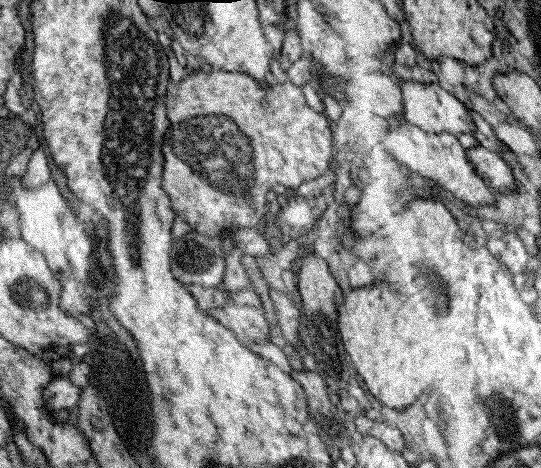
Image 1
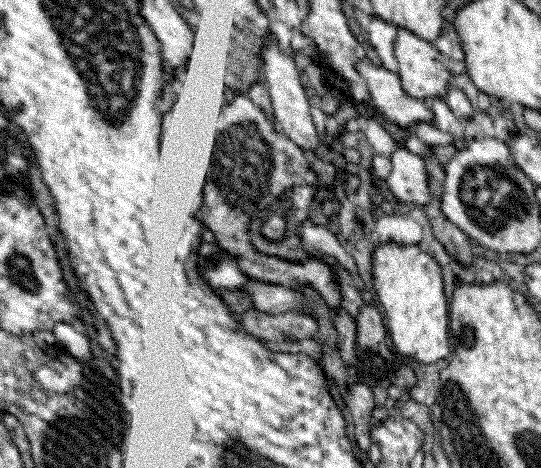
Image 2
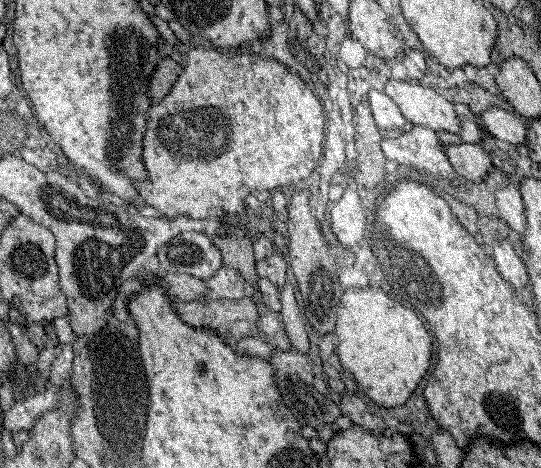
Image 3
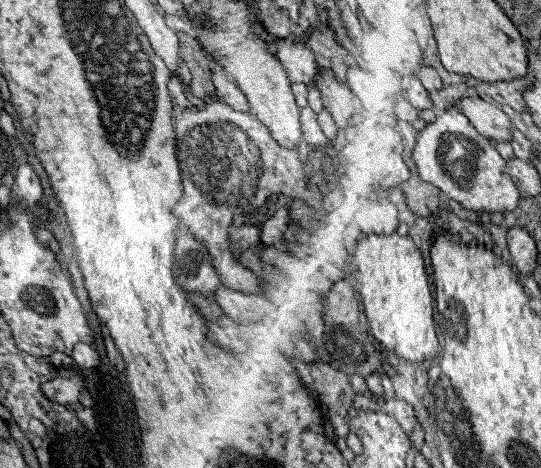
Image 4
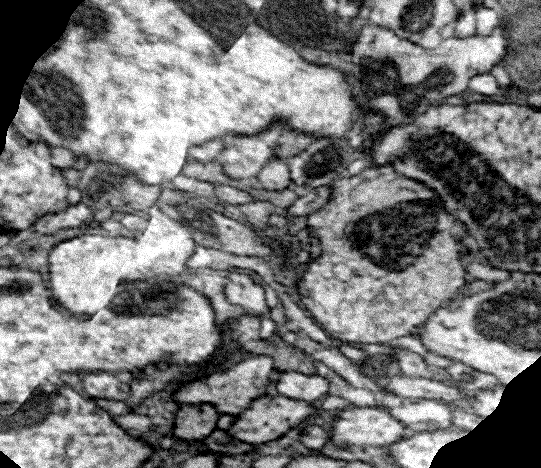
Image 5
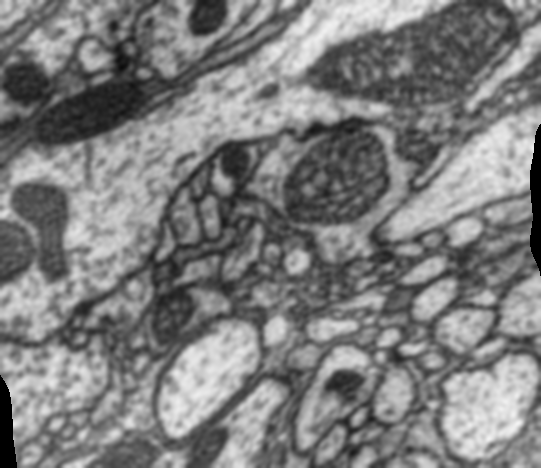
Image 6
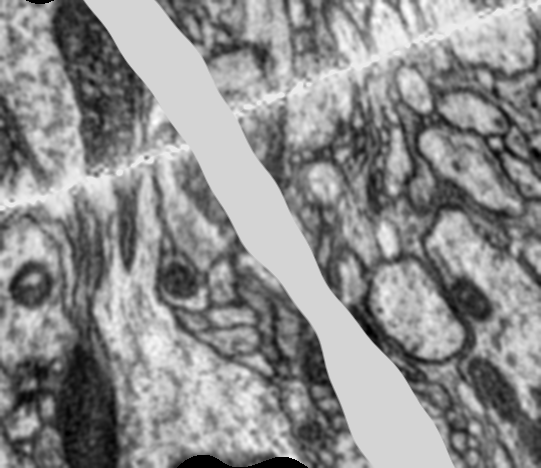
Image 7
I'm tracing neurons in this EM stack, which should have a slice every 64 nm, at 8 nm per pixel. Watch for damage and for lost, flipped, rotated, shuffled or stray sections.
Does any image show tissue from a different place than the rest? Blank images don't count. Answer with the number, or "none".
none

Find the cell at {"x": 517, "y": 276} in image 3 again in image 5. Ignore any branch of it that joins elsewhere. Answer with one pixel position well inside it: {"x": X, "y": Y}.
{"x": 104, "y": 385}

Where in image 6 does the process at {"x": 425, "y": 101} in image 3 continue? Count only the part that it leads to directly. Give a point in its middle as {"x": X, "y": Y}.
{"x": 395, "y": 392}

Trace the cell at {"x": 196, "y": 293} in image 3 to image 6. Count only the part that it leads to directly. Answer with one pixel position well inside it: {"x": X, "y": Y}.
{"x": 198, "y": 184}

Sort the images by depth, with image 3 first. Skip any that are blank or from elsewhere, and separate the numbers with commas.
3, 5, 1, 7, 6, 4, 2

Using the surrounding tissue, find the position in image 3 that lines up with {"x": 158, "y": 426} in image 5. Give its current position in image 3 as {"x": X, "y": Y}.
{"x": 506, "y": 195}

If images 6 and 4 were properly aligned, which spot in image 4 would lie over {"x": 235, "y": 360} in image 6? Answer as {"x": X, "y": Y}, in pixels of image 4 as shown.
{"x": 392, "y": 272}

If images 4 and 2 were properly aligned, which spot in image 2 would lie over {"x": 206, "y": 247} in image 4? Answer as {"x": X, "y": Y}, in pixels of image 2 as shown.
{"x": 227, "y": 249}

